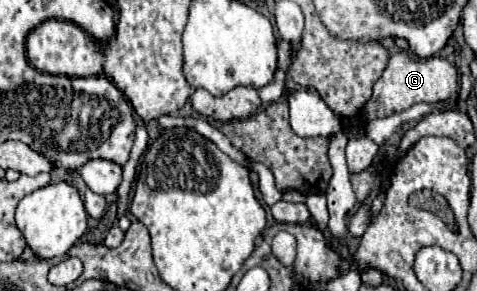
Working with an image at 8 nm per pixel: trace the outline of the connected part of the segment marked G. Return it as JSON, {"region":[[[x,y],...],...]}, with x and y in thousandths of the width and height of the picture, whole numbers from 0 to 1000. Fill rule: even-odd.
{"region":[[[832,179],[816,199],[811,234],[803,241],[799,268],[782,296],[782,330],[769,344],[761,392],[769,412],[782,405],[811,405],[820,392],[857,378],[866,357],[878,351],[920,351],[954,337],[962,309],[958,282],[958,241],[945,227],[933,199],[908,192],[908,199],[857,199],[849,179]]]}

